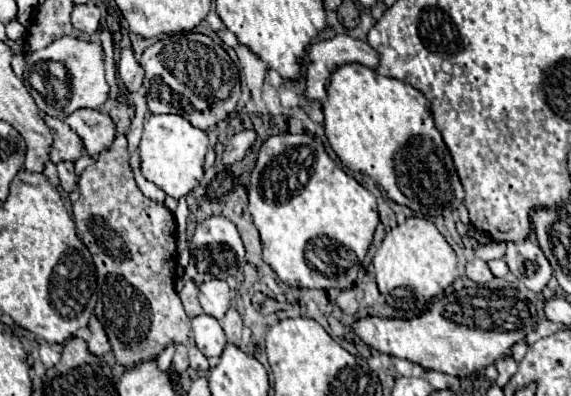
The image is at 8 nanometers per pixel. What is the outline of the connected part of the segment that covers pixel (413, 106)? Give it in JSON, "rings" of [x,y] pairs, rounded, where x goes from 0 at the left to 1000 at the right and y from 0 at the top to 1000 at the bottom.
{"rings":[[[599,162],[574,197],[564,278],[571,348],[599,414],[613,429],[655,444],[690,510],[708,515],[743,545],[767,545],[778,535],[778,525],[795,530],[809,515],[813,480],[799,444],[788,384],[760,318],[753,258],[725,217],[694,197],[665,192],[658,177],[634,162]]]}

